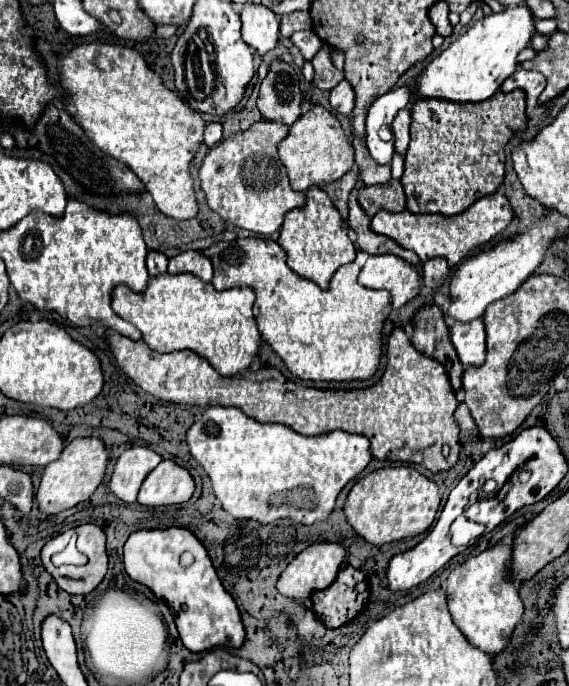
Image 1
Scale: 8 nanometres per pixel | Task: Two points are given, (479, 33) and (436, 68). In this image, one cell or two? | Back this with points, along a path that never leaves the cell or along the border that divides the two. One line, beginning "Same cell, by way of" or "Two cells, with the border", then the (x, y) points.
Same cell, by way of (433, 67)

